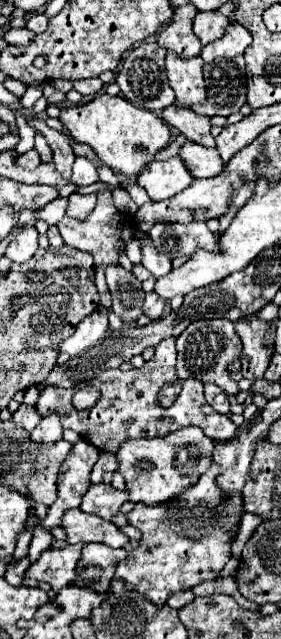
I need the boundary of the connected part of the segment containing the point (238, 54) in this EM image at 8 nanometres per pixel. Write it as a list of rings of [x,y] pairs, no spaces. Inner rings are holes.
[[[232,21],[226,29],[226,33],[204,45],[200,57],[204,59],[204,81],[206,81],[206,103],[202,105],[192,105],[190,109],[194,109],[200,115],[206,117],[214,117],[214,115],[232,115],[236,113],[244,103],[246,103],[246,71],[244,71],[244,51],[246,47],[252,43],[252,33],[246,31],[246,27],[242,27],[240,23]]]

